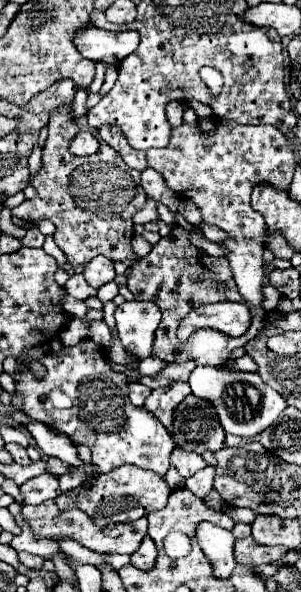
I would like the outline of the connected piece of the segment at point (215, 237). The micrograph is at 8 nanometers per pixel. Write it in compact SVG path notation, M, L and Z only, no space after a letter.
M201 222L198 227L203 235L211 242L219 243L228 237L227 233L223 230L204 222Z

